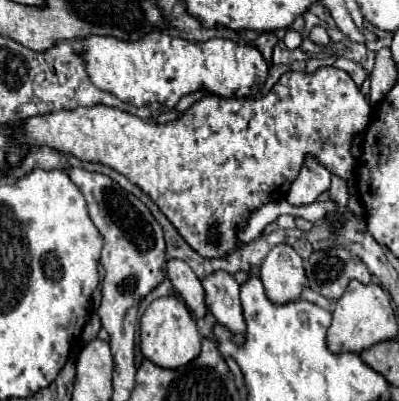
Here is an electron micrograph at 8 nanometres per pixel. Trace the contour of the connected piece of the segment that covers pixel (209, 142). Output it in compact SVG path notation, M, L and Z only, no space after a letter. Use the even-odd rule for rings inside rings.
M321 67L313 75L285 73L271 93L259 99L217 99L217 95L207 95L195 101L179 119L165 125L143 121L117 107L95 105L31 117L19 139L29 145L49 145L57 151L73 153L81 161L113 167L155 201L161 213L199 255L225 257L239 247L233 233L235 225L245 225L247 215L269 203L271 197L273 201L283 201L287 197L305 153L317 155L319 163L331 169L331 173L353 175L355 161L351 169L351 137L367 129L367 117L371 117L371 105L353 79L341 69ZM211 227L217 229L217 239L209 237Z

